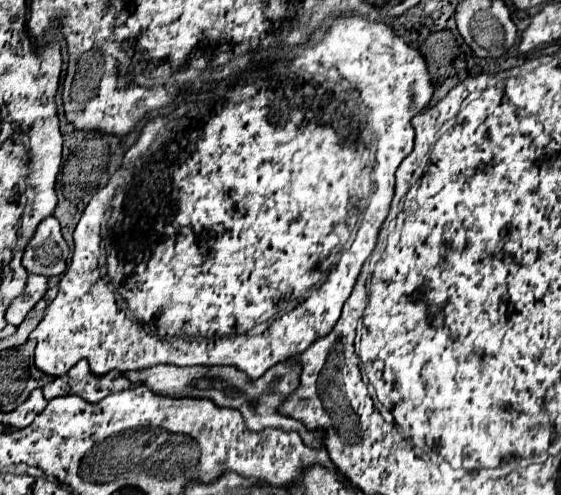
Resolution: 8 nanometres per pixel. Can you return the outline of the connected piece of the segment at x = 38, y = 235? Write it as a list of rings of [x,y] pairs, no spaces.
[[[47,217],[37,225],[33,239],[25,247],[21,263],[29,273],[53,277],[65,271],[69,253],[71,251],[61,235],[59,221],[55,217]]]

